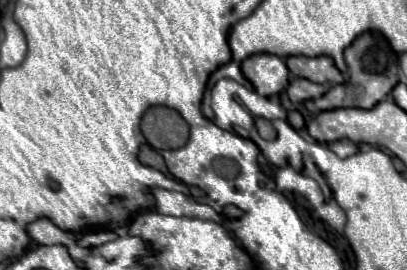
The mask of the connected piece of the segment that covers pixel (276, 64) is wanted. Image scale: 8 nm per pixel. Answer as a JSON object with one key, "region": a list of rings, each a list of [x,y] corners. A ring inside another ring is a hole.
{"region":[[[251,55],[241,63],[241,73],[253,83],[259,95],[281,93],[289,83],[289,69],[277,55]]]}

